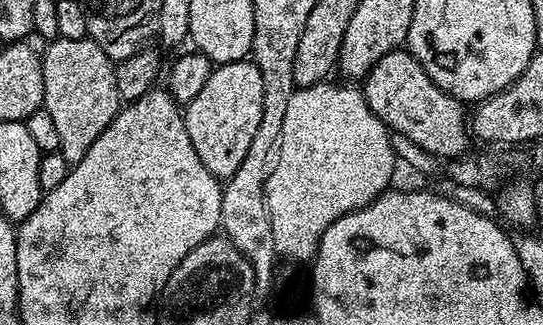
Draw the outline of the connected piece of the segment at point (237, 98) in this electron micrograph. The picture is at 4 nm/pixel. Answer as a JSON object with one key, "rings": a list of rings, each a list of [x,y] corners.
{"rings":[[[250,58],[217,65],[208,82],[204,82],[200,94],[185,105],[188,138],[192,138],[200,162],[204,162],[213,176],[228,178],[240,170],[240,162],[244,162],[244,154],[248,154],[248,146],[252,146],[252,138],[260,127],[263,106],[264,82],[260,70]]]}

